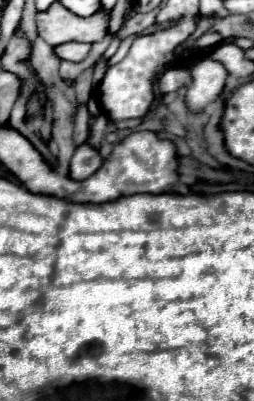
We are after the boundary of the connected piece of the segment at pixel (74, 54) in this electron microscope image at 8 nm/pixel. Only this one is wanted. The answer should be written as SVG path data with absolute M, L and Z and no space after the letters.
M66 42L62 46L54 48L54 54L58 54L58 58L62 60L84 60L90 52L90 44L82 44L82 42Z

